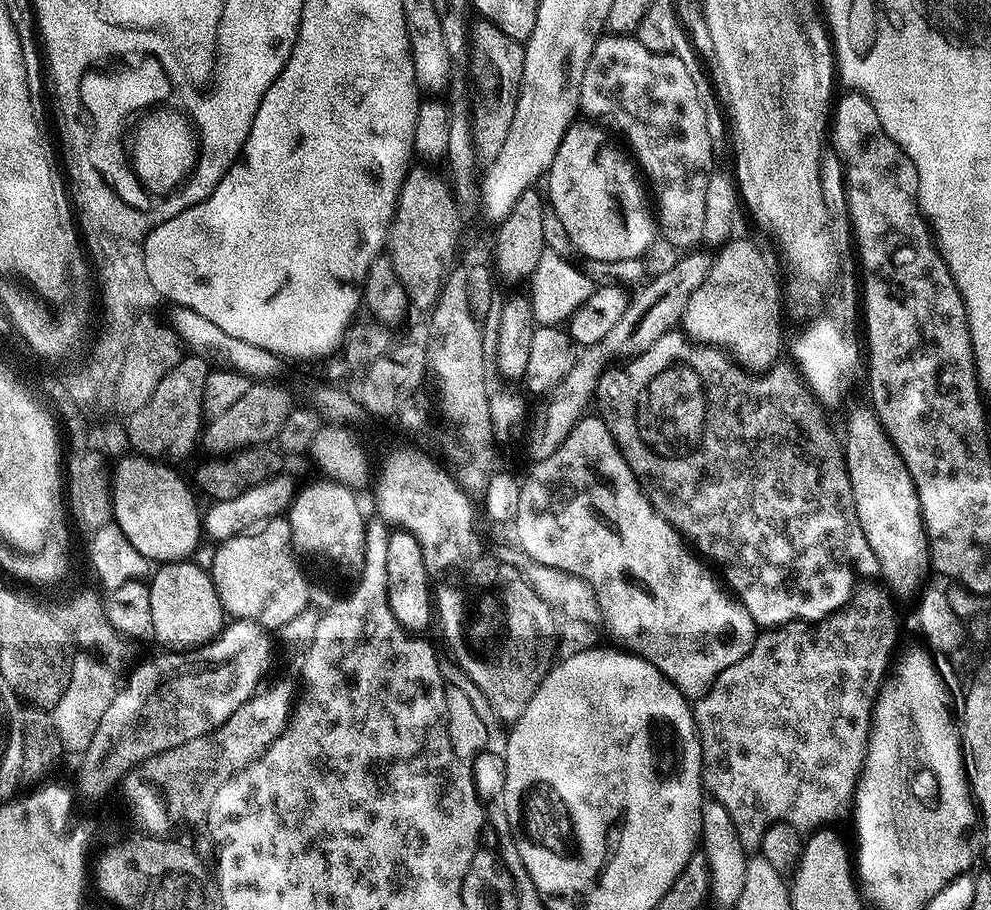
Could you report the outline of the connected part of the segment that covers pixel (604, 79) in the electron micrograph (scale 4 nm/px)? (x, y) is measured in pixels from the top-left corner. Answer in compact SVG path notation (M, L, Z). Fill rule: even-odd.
M614 34L607 38L597 41L592 57L588 59L586 74L582 74L580 112L588 115L585 117L589 121L599 122L613 133L621 132L632 143L631 151L642 165L643 173L645 170L648 174L655 199L656 196L660 199L658 228L663 239L665 236L674 247L680 248L676 250L695 249L702 241L702 226L706 219L706 182L714 168L708 112L700 97L700 88L680 54L651 52L628 34Z

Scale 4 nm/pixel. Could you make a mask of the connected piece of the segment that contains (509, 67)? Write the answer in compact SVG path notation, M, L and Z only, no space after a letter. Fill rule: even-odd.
M480 22L475 25L472 40L470 66L474 72L474 92L480 95L480 101L474 104L474 140L476 158L480 162L490 162L502 154L502 146L510 134L514 122L514 110L522 82L524 65L524 44L511 40L502 34L493 24Z

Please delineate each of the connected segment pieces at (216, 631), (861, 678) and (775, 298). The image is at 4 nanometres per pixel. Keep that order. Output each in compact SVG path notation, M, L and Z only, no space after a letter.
M191 559L161 563L152 580L147 581L150 594L151 635L168 650L196 649L215 640L226 625L226 613L220 605L211 575Z
M835 622L825 623L817 632L792 632L796 630L776 630L764 634L757 639L752 648L734 666L730 666L719 678L708 693L694 704L696 731L700 733L700 745L704 755L703 781L705 789L722 804L737 827L738 837L747 850L759 849L762 834L774 823L789 824L799 828L801 833L808 834L813 830L823 829L831 820L836 820L848 806L853 803L856 784L860 781L860 773L864 770L865 760L869 756L870 733L874 728L876 701L882 691L880 683L884 675L890 672L894 656L886 656L888 664L838 664L838 650L834 642L838 642L838 625Z
M733 238L715 253L712 269L702 286L694 292L684 311L682 328L697 344L707 344L728 353L737 364L754 372L777 363L780 352L780 320L782 322L782 284L772 273L766 257L756 244Z

